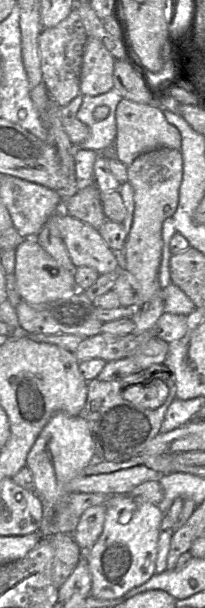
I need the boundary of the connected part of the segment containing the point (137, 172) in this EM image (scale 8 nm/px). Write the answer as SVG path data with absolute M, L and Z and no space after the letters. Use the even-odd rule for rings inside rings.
M161 148L141 154L128 166L128 182L134 190L134 218L124 250L119 253L121 271L129 272L139 285L139 294L135 294L134 313L132 321L135 324L133 333L146 332L153 328L158 319L164 314L163 291L159 283L159 269L163 252L162 225L172 217L178 206L179 188L183 177L183 157L179 150Z

